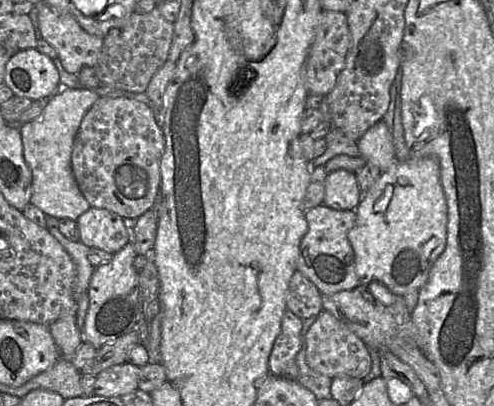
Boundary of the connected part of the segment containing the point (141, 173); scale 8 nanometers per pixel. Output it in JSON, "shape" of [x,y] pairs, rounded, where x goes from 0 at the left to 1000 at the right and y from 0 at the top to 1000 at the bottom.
{"shape":[[[202,236],[168,288],[148,352],[146,419],[152,443],[184,510],[217,515],[249,537],[279,539],[289,525],[310,510],[326,461],[324,394],[332,372],[332,333],[314,291],[314,273],[287,249],[255,239]]]}

